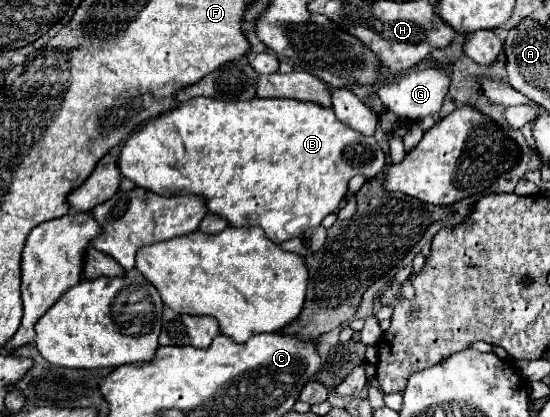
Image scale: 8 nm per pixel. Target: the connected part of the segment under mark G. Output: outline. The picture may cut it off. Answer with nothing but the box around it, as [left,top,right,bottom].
[378,68,452,120]

